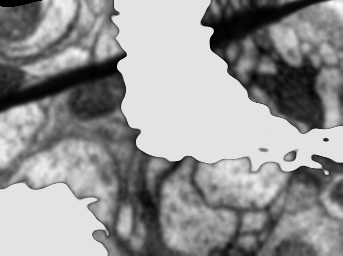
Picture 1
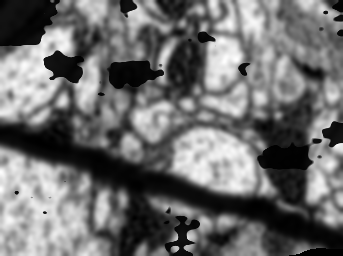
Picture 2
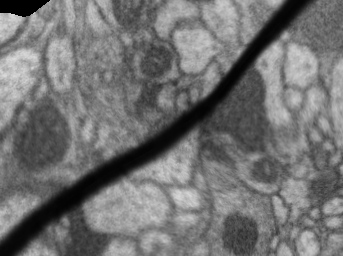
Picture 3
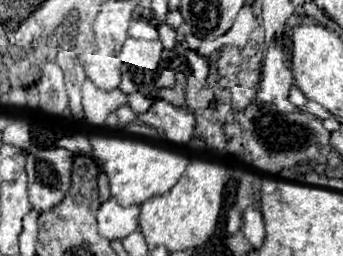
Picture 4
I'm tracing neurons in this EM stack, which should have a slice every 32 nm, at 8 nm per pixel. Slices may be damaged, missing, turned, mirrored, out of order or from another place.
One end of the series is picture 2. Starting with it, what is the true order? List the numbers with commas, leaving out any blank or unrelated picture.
2, 4, 3, 1

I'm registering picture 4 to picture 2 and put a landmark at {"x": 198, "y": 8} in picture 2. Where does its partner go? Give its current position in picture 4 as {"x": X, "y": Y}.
{"x": 174, "y": 21}

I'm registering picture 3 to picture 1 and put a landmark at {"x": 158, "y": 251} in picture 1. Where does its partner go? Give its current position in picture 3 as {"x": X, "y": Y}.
{"x": 84, "y": 237}

